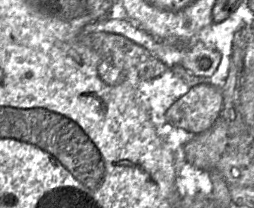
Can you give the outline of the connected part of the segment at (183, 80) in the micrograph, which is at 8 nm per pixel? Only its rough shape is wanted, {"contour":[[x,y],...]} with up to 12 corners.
{"contour":[[223,57],[212,77],[182,66],[137,86],[137,96],[156,128],[168,109],[190,88],[220,87],[229,74]]}

